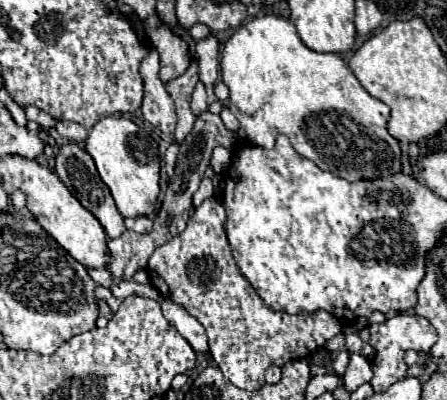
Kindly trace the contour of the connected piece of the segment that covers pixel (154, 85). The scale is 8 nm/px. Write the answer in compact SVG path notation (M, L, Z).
M151 49L149 57L141 61L141 77L145 81L145 95L141 105L143 117L163 133L171 135L177 125L177 113L165 83L159 79L159 55L155 49Z

